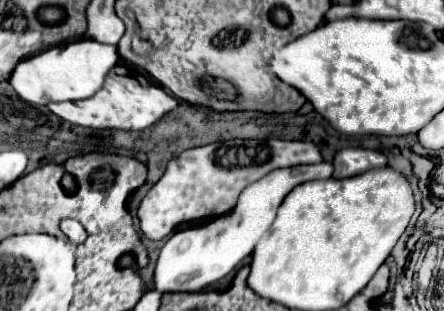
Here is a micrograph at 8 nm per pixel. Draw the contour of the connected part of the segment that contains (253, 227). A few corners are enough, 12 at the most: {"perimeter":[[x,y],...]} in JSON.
{"perimeter":[[329,162],[279,168],[235,208],[177,230],[159,252],[159,292],[199,292],[233,272],[299,184]]}

